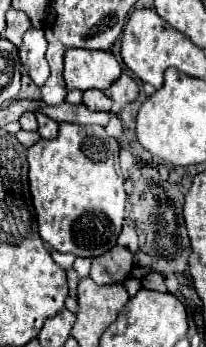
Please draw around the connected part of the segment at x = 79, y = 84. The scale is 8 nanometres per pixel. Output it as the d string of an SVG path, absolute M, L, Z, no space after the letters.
M71 48L63 56L63 80L67 90L107 90L121 66L111 52Z

